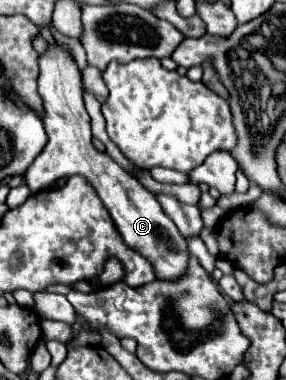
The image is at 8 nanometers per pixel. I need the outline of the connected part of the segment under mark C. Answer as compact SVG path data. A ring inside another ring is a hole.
M58 41L48 43L48 49L38 59L40 77L38 77L38 95L44 105L44 129L48 143L42 153L26 171L26 183L30 191L42 191L52 187L58 179L66 175L86 175L90 185L96 189L98 197L110 211L124 243L146 257L160 281L178 281L188 271L188 245L174 221L162 211L154 193L150 193L136 177L126 173L108 153L98 151L92 145L90 115L84 107L80 69L72 53Z

